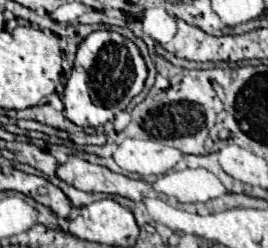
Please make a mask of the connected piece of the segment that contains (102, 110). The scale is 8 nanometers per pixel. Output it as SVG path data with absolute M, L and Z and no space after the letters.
M94 31L90 33L84 43L80 43L76 61L72 67L72 75L66 83L64 91L64 115L80 127L100 127L106 121L112 121L114 115L126 109L136 97L146 81L146 65L138 51L138 47L114 33L114 31Z

